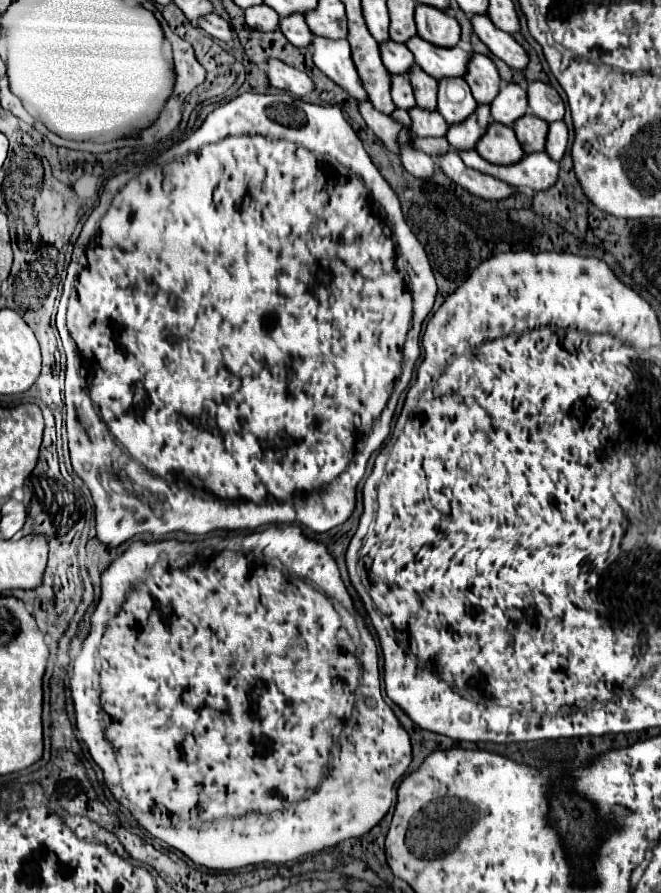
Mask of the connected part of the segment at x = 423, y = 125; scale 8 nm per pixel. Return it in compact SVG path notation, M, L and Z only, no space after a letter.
M415 107L413 111L409 111L409 115L413 119L411 127L413 127L413 131L419 137L445 137L447 135L449 125L445 123L445 119L441 119L441 115L421 111L419 107Z

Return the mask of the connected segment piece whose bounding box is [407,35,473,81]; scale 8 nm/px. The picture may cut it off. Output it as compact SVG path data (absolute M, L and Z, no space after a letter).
M419 35L407 43L409 51L415 55L415 63L437 81L445 77L465 77L467 63L473 57L473 49L465 51L461 47L451 47L445 51L443 47L433 47L419 39Z

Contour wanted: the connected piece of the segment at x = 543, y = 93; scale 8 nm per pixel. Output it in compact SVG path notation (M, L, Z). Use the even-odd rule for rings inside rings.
M535 81L535 83L529 83L527 93L529 93L529 111L535 117L539 117L547 123L563 119L565 103L551 85Z

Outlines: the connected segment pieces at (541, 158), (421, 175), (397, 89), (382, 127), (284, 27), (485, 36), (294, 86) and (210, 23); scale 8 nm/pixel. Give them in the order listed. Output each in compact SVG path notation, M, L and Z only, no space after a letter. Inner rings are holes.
M475 151L459 153L463 163L479 173L491 175L495 179L501 179L513 187L531 187L535 191L545 191L557 183L559 177L559 163L555 163L545 151L543 153L531 153L525 155L515 165L493 165L481 159Z
M405 131L401 133L401 163L417 179L431 179L437 171L437 165L429 155L411 147Z
M393 75L393 103L405 111L417 105L413 97L413 87L405 75Z
M369 101L359 103L359 111L361 111L361 117L365 119L367 127L383 141L383 145L389 151L399 155L399 133L403 131L403 125L393 121L387 115L381 115Z
M293 15L293 19L281 19L279 29L289 39L289 43L293 43L295 47L309 47L313 41L313 33L309 25L305 23L305 17L301 15Z
M487 15L471 17L471 23L473 23L473 29L479 35L479 39L491 49L491 53L495 57L505 61L515 71L523 71L527 67L529 55L525 53L525 49L509 33L503 33L501 29L493 27L493 23Z
M273 59L267 63L267 77L271 81L273 87L277 89L285 89L291 91L295 97L307 97L311 95L315 89L315 83L311 81L309 75Z
M207 15L205 19L201 19L201 23L197 23L205 33L209 33L211 37L215 39L221 39L225 43L229 43L233 39L233 33L231 33L231 27L229 23L219 17L219 15Z

